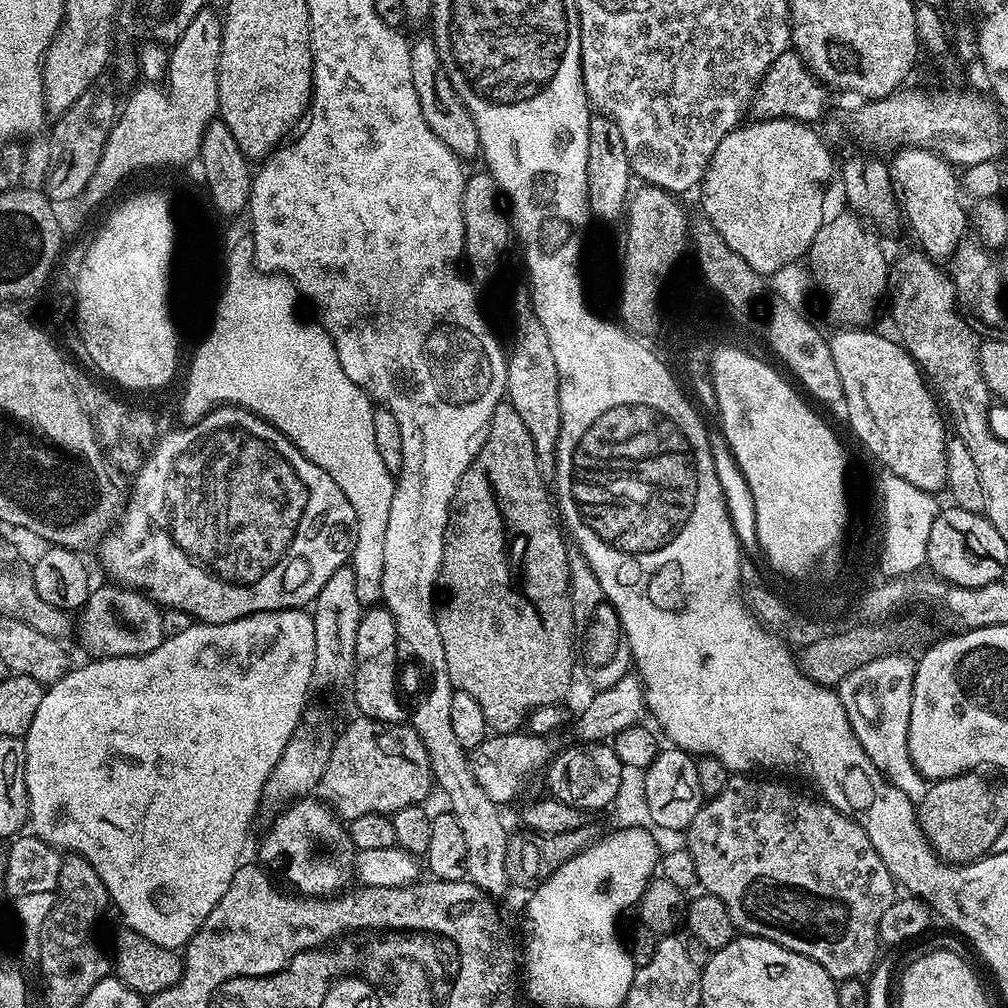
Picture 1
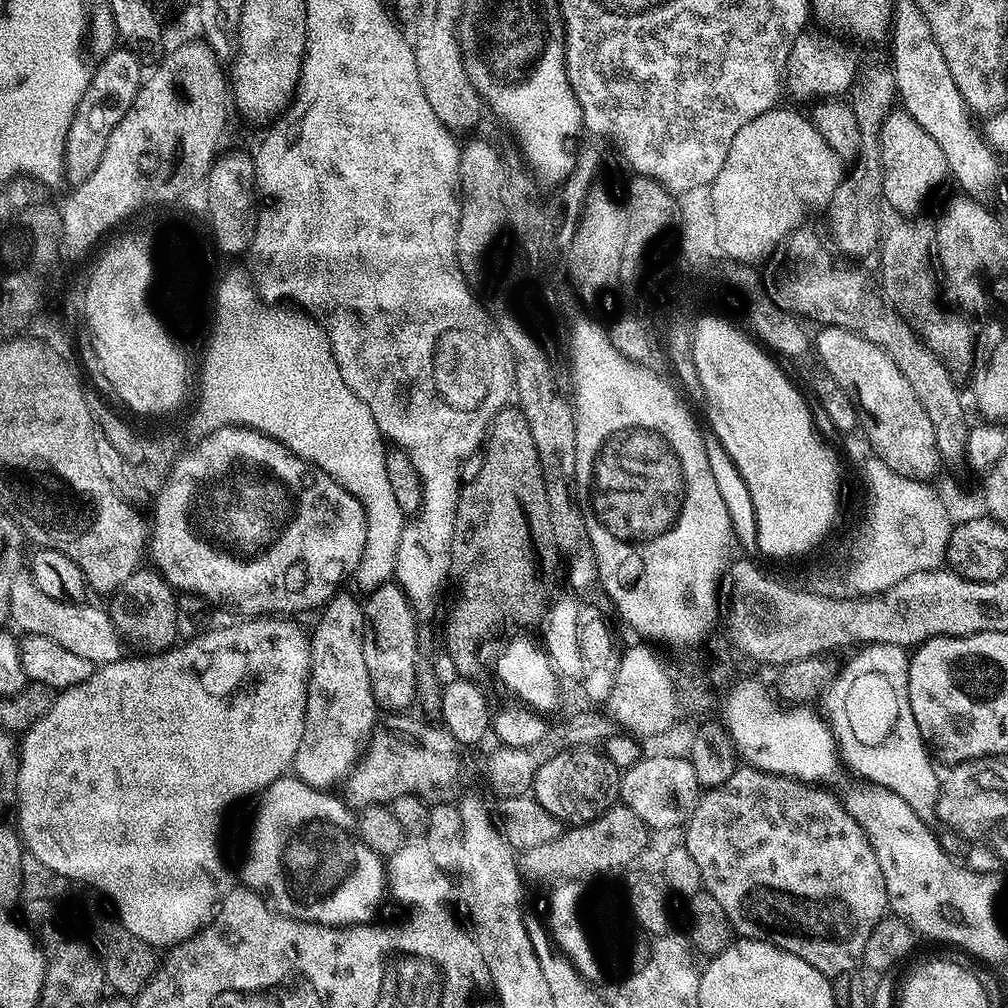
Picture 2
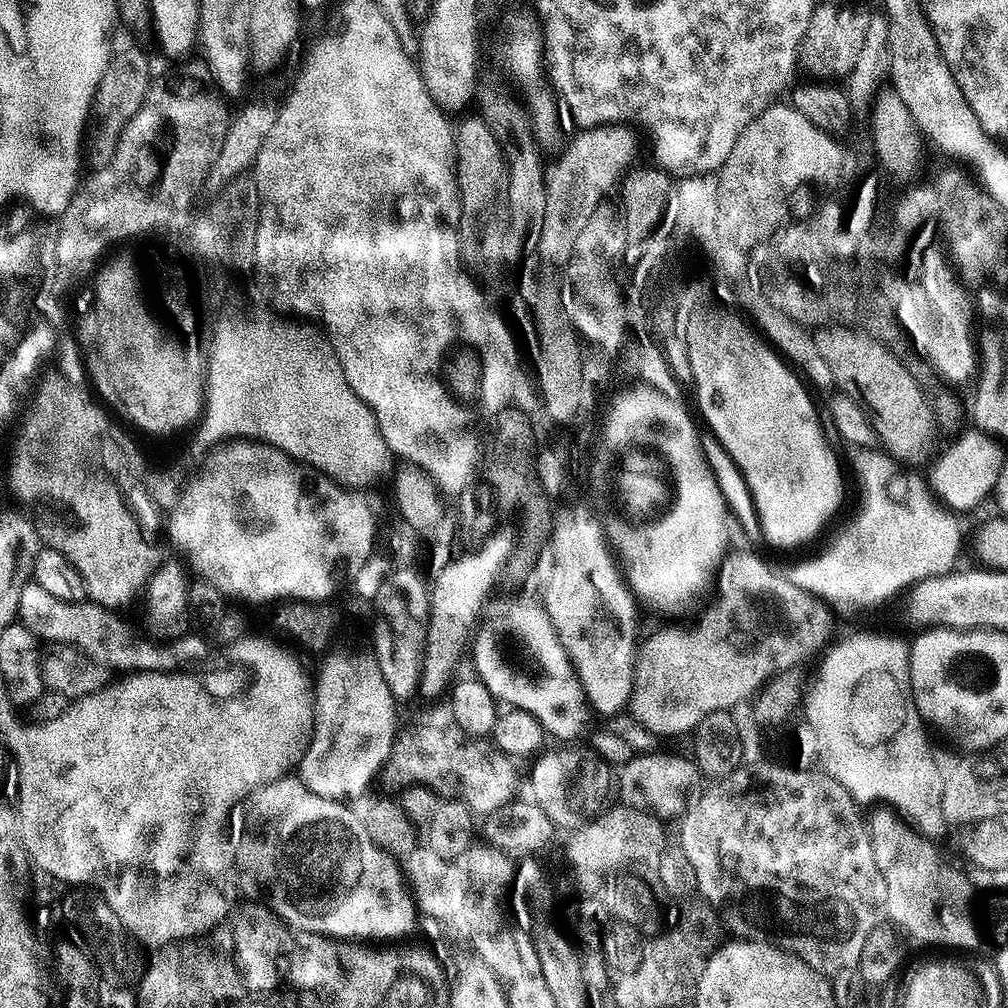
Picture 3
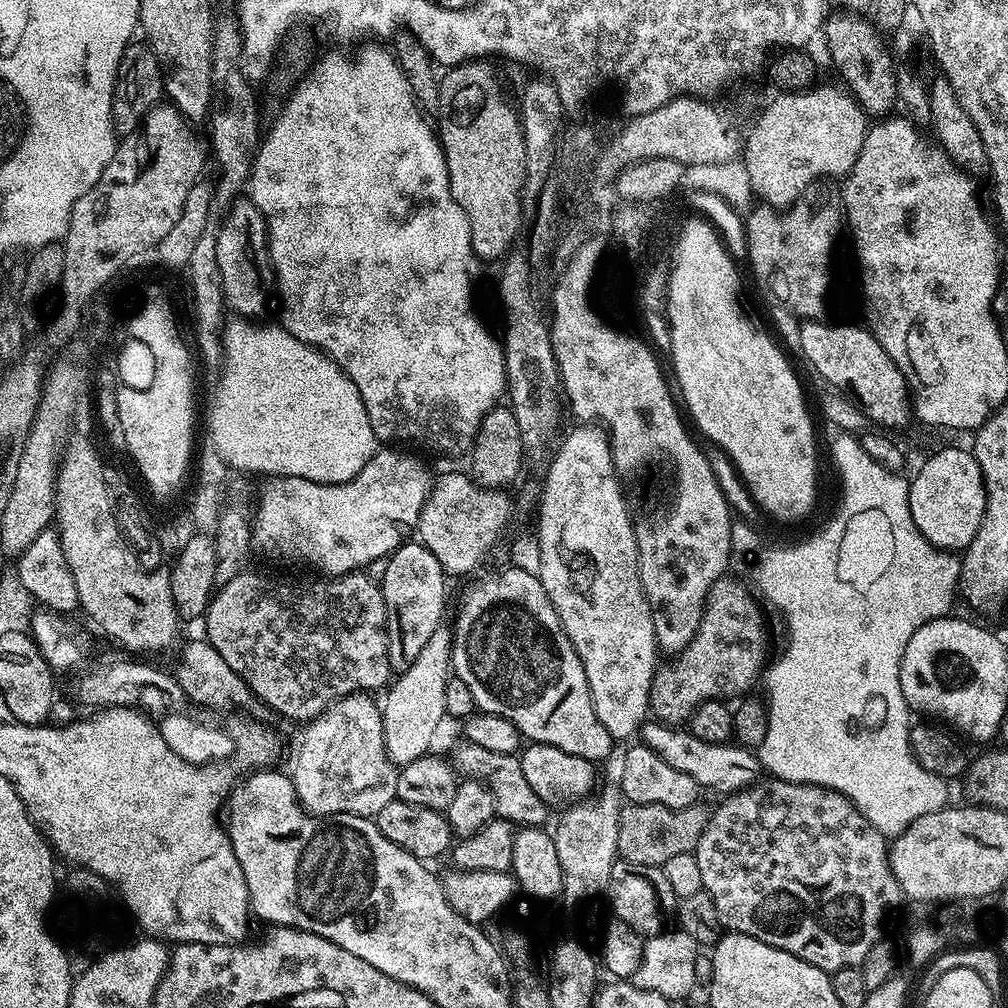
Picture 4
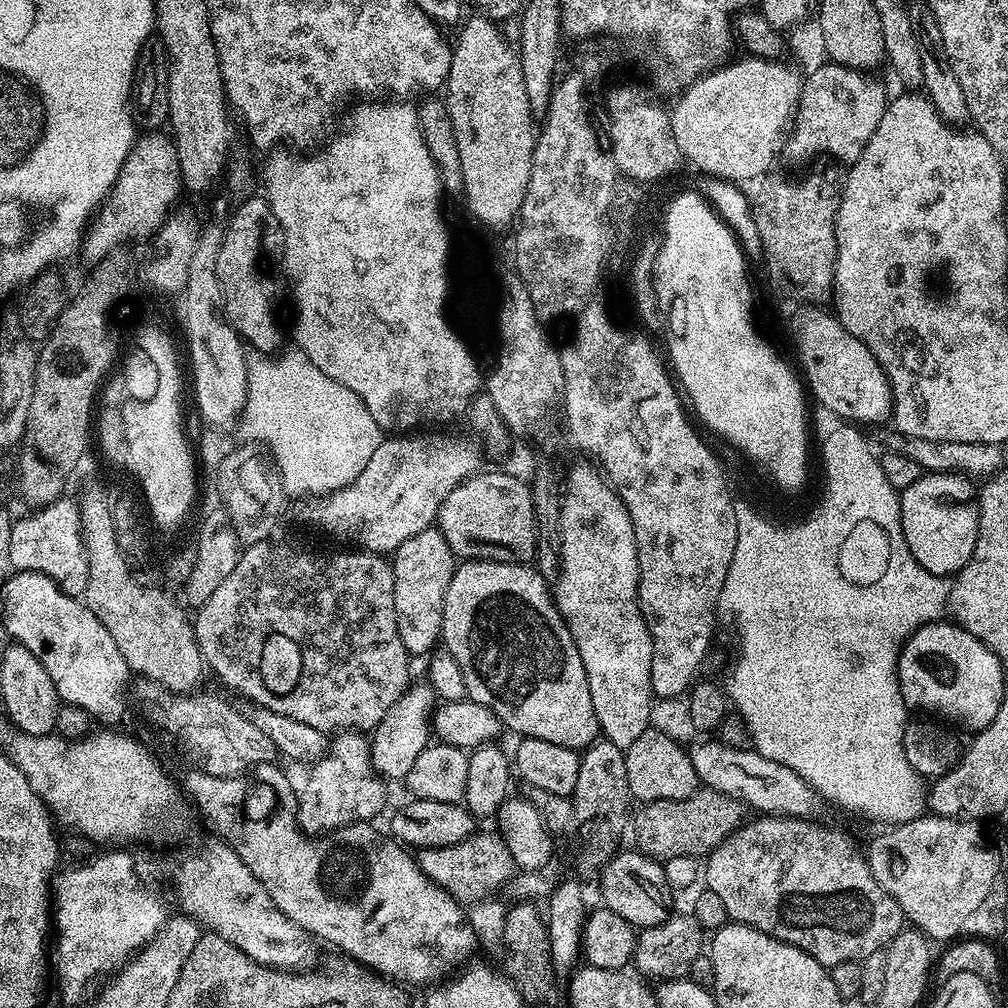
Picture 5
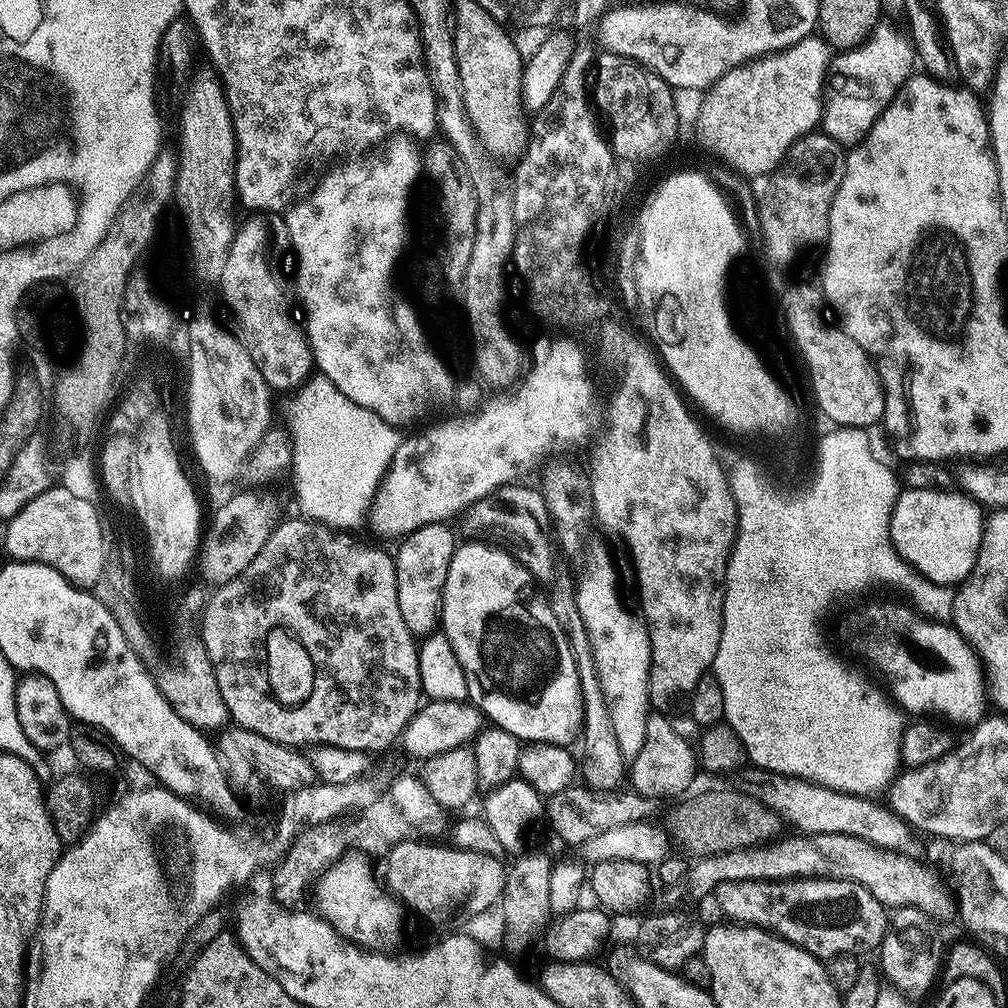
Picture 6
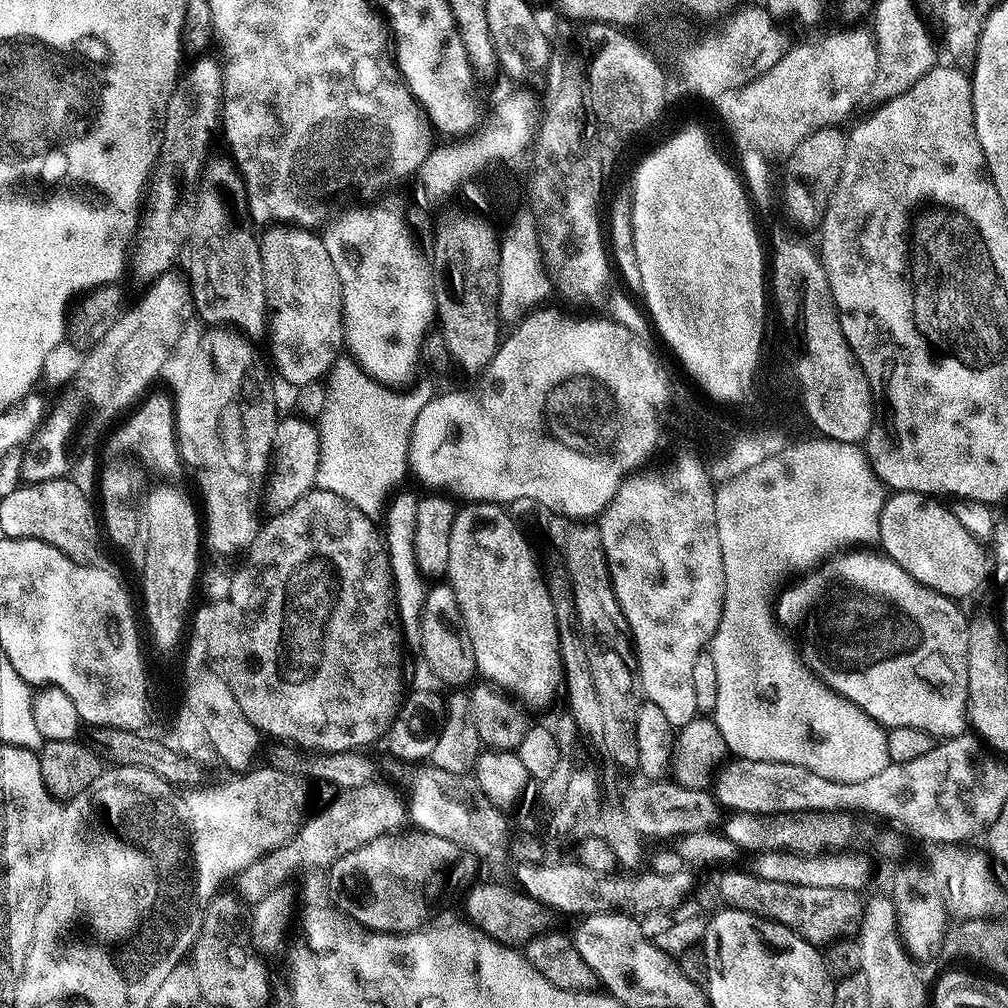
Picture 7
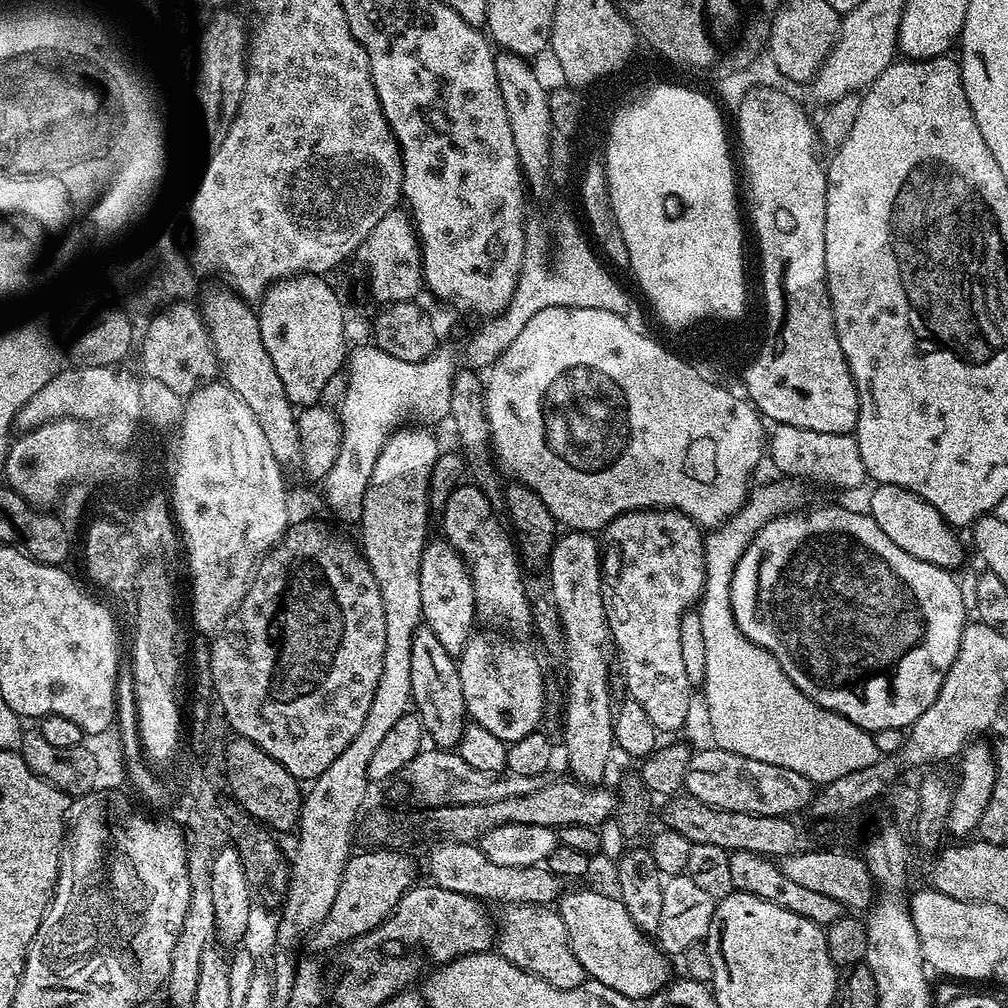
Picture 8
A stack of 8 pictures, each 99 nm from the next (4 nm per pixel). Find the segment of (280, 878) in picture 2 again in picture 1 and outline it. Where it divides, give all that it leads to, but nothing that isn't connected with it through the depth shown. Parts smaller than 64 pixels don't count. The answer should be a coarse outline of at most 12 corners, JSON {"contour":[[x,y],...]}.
{"contour":[[297,798],[259,863],[304,898],[347,889],[354,849],[340,817]]}

